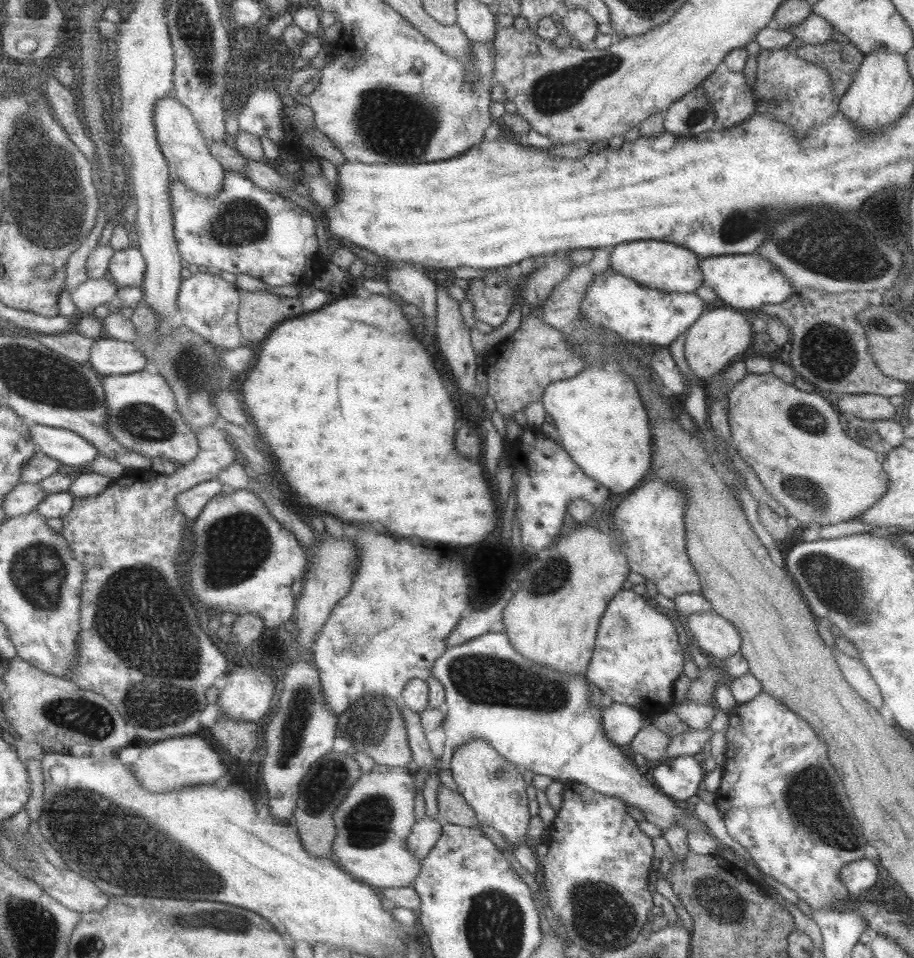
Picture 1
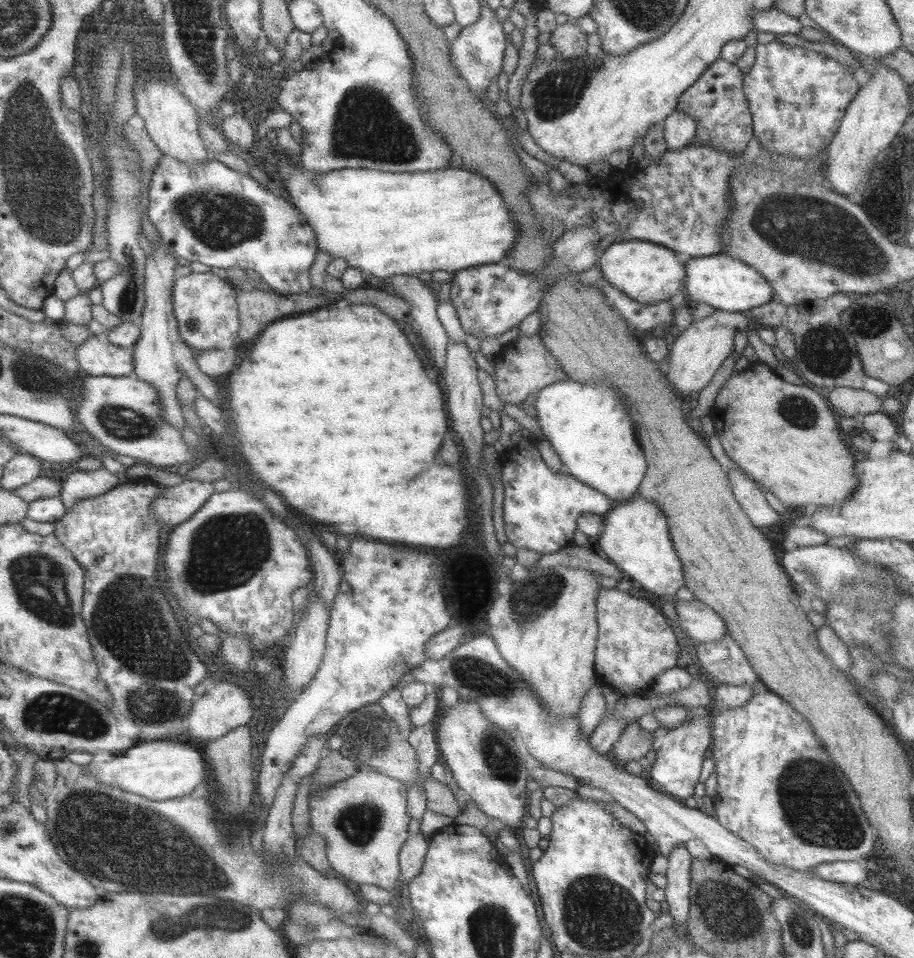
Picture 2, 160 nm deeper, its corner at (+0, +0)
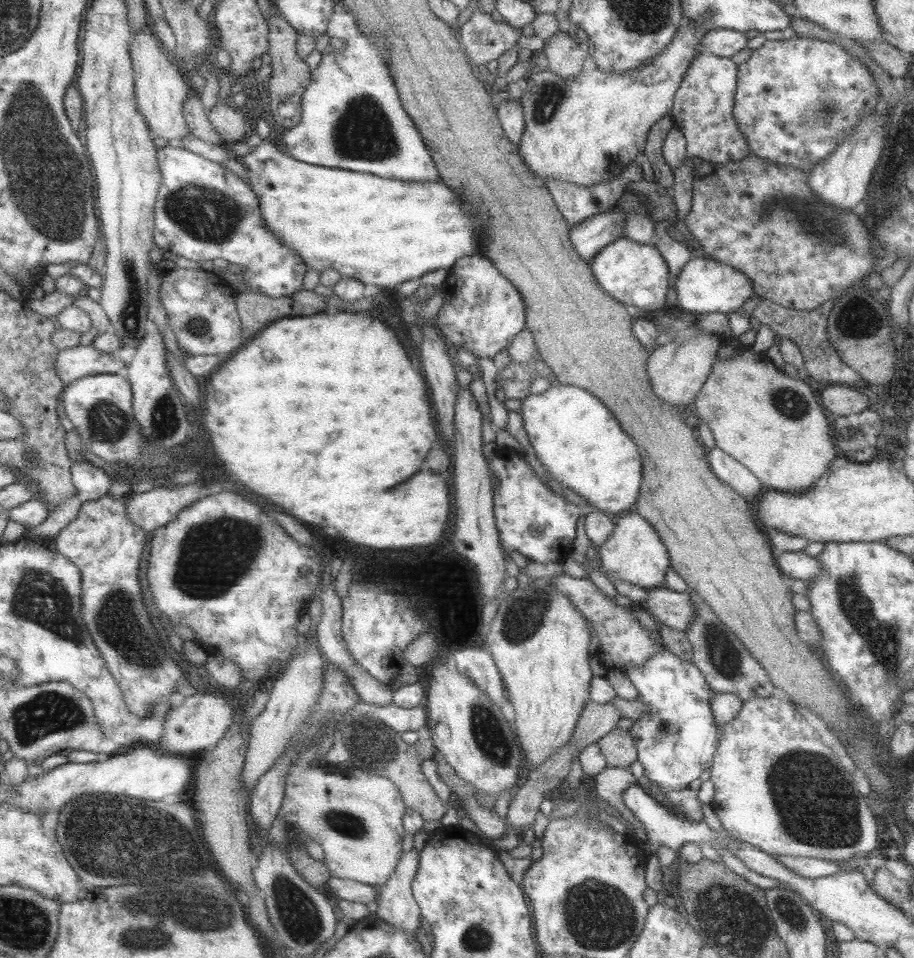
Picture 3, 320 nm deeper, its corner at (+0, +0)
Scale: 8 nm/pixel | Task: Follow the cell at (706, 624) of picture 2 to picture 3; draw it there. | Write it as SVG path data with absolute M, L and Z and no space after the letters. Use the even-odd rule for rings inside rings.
M665 586L648 589L647 600L639 606L643 606L659 624L683 632L694 617L693 603L688 594L673 592Z

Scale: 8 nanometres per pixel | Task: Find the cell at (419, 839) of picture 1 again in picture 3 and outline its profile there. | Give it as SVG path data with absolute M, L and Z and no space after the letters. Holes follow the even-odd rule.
M411 849L409 852L404 853L394 874L391 875L391 878L382 887L380 887L381 891L377 899L378 906L375 912L375 914L383 920L404 928L407 932L411 932L415 938L416 930L421 926L422 908L415 898L412 884L419 870L420 860L419 850Z

